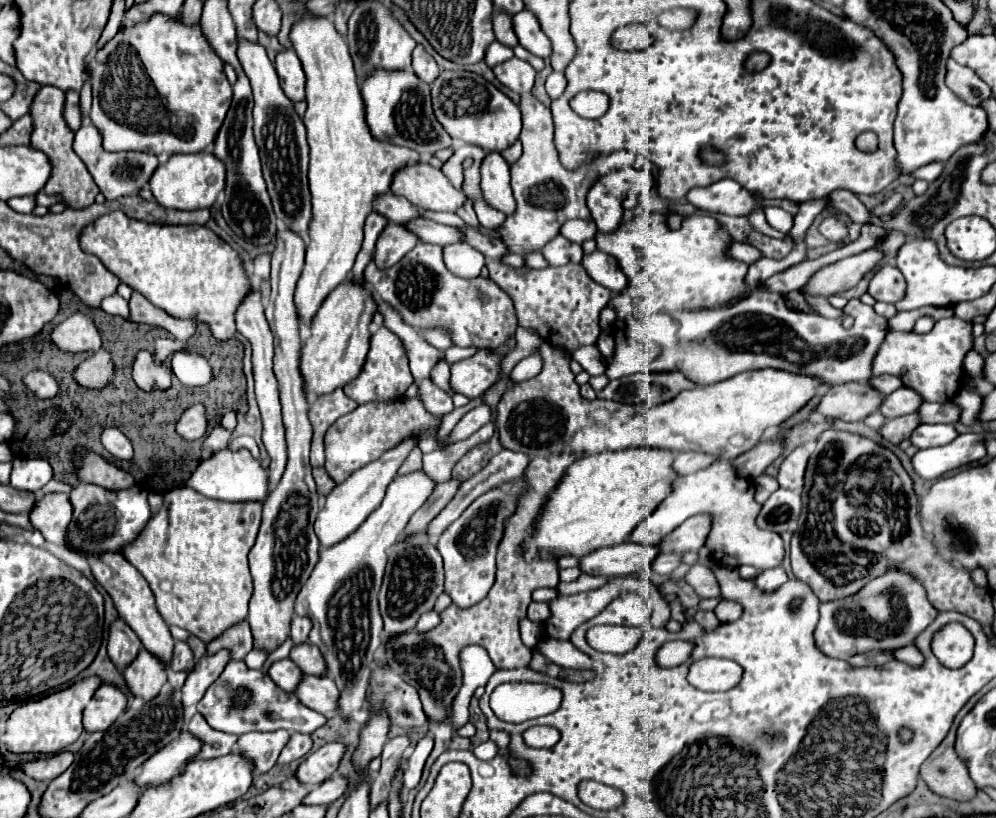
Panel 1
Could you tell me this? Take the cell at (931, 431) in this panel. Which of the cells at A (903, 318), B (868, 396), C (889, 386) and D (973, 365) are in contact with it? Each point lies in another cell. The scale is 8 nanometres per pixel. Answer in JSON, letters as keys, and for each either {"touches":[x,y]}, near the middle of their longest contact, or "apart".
{"A":"apart","B":"apart","C":"apart","D":"apart"}

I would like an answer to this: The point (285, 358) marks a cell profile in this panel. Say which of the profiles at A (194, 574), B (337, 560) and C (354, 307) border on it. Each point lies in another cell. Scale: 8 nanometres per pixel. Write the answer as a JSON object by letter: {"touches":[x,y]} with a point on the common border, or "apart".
{"A":{"touches":[248,562]},"B":{"touches":[305,582]},"C":{"touches":[300,369]}}

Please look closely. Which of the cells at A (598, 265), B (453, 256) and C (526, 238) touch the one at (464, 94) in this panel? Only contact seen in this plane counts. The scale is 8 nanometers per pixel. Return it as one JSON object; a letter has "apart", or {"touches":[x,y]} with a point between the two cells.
{"A":"apart","B":"apart","C":{"touches":[520,120]}}

